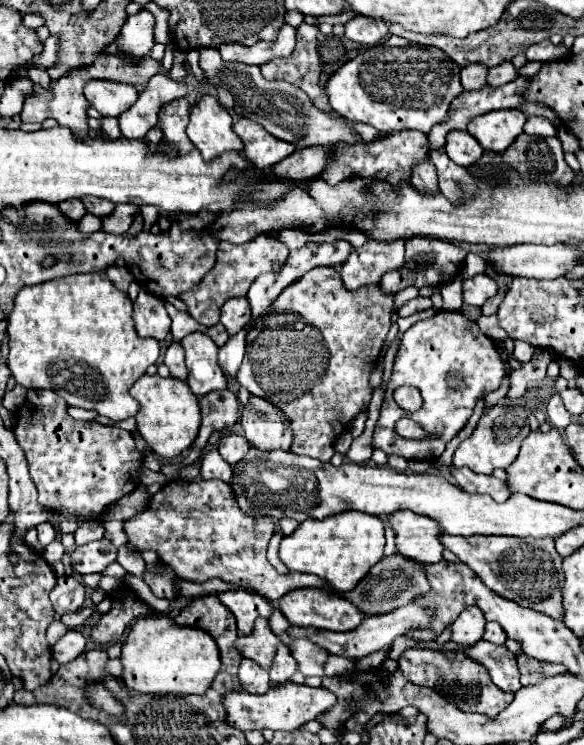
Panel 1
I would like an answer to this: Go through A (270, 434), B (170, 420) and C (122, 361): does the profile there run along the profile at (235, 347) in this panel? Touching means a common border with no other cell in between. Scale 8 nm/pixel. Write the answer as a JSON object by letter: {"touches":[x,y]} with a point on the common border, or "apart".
{"A":"apart","B":"apart","C":"apart"}

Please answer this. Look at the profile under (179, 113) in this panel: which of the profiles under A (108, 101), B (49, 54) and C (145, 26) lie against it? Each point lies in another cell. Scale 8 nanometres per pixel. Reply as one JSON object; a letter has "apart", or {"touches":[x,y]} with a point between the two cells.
{"A":"apart","B":"apart","C":"apart"}

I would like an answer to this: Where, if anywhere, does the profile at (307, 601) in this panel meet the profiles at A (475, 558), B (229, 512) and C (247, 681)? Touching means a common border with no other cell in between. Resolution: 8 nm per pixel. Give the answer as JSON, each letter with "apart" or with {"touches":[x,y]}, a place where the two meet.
{"A":"apart","B":{"touches":[301,588]},"C":"apart"}

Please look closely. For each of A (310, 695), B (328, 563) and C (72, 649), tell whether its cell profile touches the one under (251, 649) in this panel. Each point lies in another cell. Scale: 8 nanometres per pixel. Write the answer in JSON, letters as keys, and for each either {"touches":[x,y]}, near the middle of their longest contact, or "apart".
{"A":"apart","B":"apart","C":"apart"}

